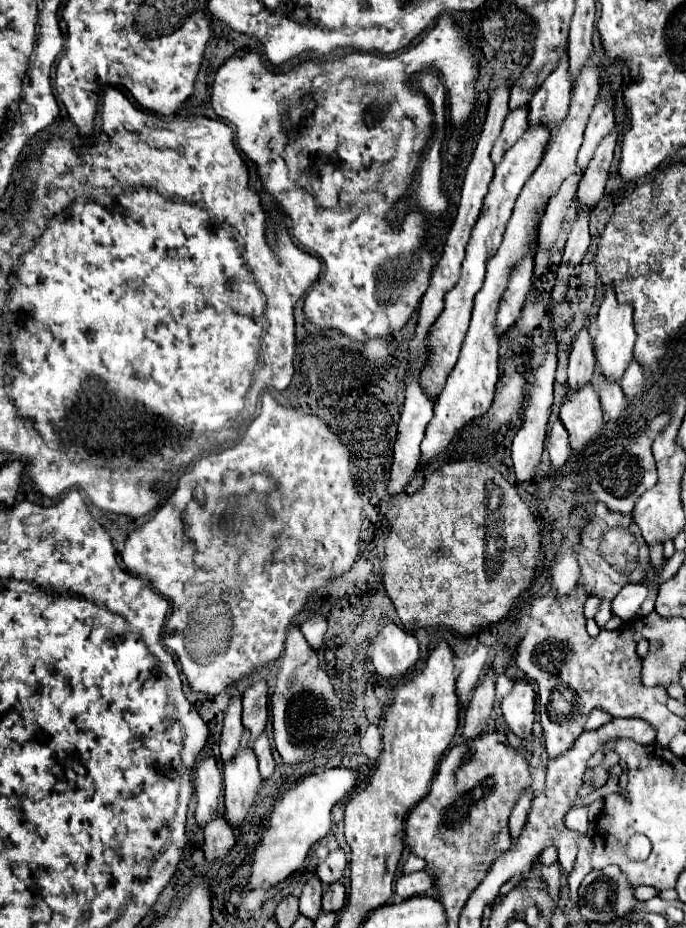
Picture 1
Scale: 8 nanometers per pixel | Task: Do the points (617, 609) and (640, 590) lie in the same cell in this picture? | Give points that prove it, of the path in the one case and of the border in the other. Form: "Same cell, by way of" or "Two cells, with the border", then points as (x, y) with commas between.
Same cell, by way of (629, 602)

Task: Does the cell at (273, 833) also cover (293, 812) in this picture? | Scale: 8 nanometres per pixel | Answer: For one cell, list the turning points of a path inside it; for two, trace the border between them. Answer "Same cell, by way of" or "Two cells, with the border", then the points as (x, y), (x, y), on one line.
Same cell, by way of (292, 831)

